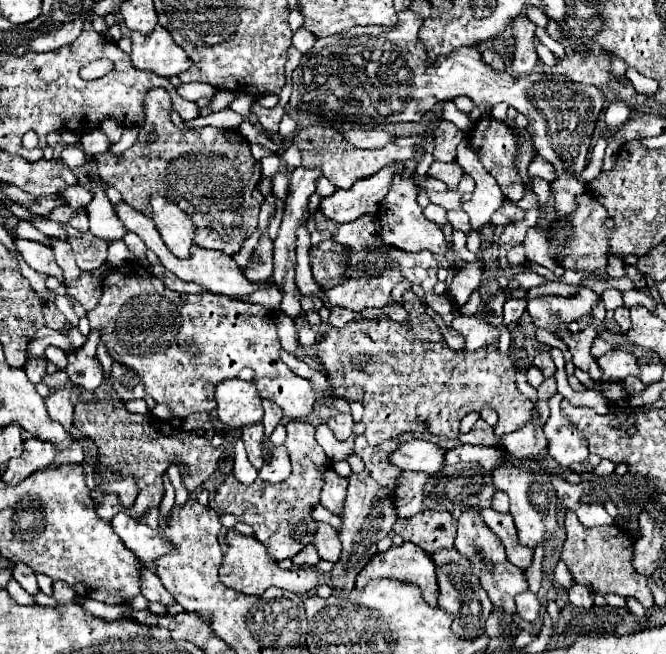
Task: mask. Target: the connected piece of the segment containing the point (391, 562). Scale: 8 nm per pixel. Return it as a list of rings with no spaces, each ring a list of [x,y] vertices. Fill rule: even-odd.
[[[411,542],[391,546],[387,552],[377,552],[357,574],[355,588],[363,588],[369,578],[397,578],[413,582],[421,588],[425,602],[437,606],[435,564],[431,556],[427,556],[419,546]]]

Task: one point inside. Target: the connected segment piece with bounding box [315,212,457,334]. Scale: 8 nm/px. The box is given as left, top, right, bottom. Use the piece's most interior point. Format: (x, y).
(375, 269)

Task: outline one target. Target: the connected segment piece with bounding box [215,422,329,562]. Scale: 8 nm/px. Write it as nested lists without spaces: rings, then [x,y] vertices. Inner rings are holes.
[[[289,422],[287,426],[287,440],[285,446],[289,448],[293,472],[287,482],[283,484],[267,484],[257,480],[251,486],[245,486],[235,480],[233,474],[221,484],[215,492],[215,504],[223,514],[233,514],[241,522],[253,527],[254,537],[269,550],[273,560],[293,558],[303,546],[311,544],[313,534],[317,530],[315,520],[311,518],[311,508],[319,502],[319,492],[323,486],[323,470],[329,466],[329,460],[323,448],[315,440],[315,426],[307,422]]]

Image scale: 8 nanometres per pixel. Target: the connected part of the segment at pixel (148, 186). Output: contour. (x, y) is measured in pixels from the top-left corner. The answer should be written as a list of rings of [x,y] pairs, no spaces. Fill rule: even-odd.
[[[151,90],[145,100],[145,122],[153,125],[153,129],[139,131],[135,144],[141,147],[132,147],[133,155],[126,150],[123,154],[103,152],[101,156],[95,156],[97,172],[103,182],[121,192],[129,206],[139,208],[149,217],[152,216],[151,194],[157,192],[169,198],[191,214],[197,226],[197,246],[235,256],[243,248],[243,242],[257,230],[259,202],[251,196],[251,192],[261,180],[261,164],[251,156],[247,140],[237,130],[213,126],[201,130],[179,130],[169,120],[169,110],[171,100],[167,90]],[[152,132],[156,135],[154,140],[149,137]]]

